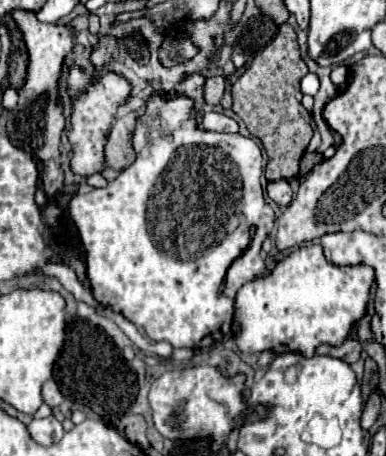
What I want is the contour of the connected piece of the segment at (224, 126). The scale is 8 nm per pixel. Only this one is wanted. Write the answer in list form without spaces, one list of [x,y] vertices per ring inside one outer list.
[[[208,112],[202,118],[200,128],[210,130],[210,132],[238,132],[238,124],[232,118],[224,116],[224,114],[216,114],[216,112]]]

